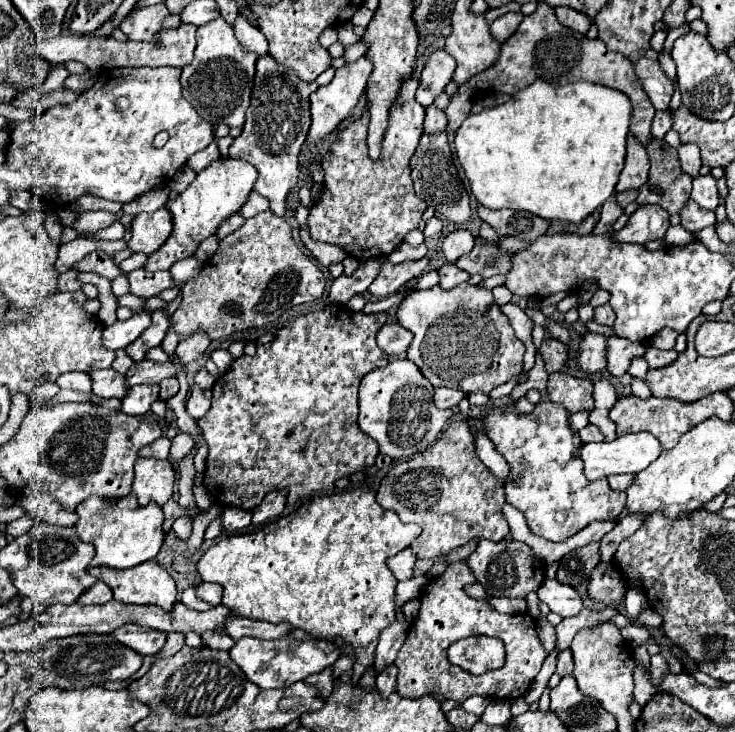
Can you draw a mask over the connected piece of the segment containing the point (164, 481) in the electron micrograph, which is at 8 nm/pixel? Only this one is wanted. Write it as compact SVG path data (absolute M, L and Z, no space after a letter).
M137 458L133 492L137 494L141 506L147 506L149 502L163 506L173 494L173 482L175 470L169 460Z

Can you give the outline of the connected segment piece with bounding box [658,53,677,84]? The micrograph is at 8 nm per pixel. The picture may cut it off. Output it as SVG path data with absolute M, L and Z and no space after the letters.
M660 53L658 59L660 66L667 75L667 77L676 84L677 83L676 66L670 54Z

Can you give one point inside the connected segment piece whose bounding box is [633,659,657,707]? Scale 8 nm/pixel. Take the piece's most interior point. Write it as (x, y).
(643, 691)

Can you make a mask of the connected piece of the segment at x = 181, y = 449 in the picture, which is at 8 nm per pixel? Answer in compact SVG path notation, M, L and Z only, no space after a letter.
M179 432L173 440L171 440L171 460L183 460L187 454L191 454L195 448L195 440L191 438L191 434L187 432Z

